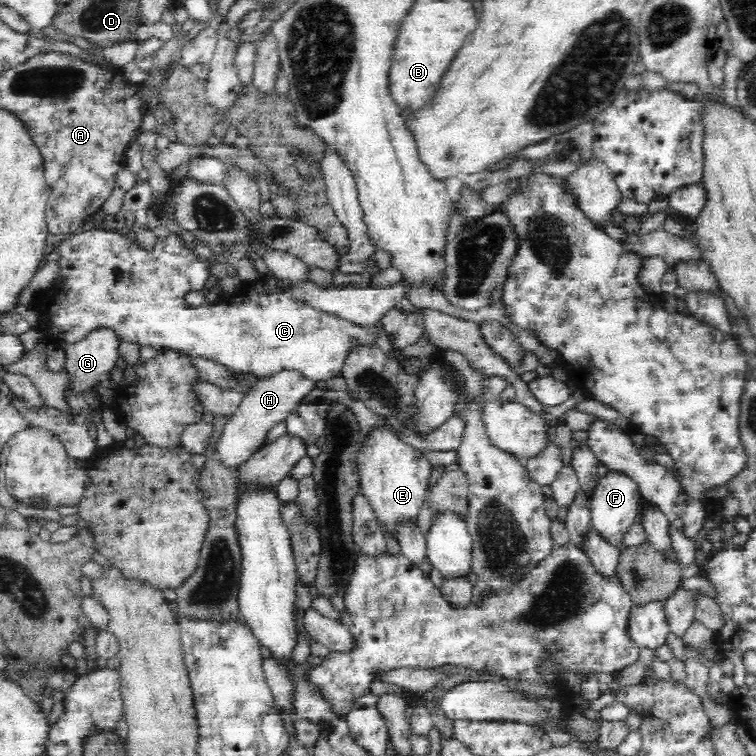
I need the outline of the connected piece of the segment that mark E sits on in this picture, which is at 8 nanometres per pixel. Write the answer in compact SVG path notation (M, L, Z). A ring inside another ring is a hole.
M386 421L384 426L372 428L372 434L368 434L364 442L361 440L355 463L361 493L373 507L381 527L395 536L394 528L401 519L418 518L430 488L428 478L434 467L424 453L416 451L394 434L399 428L397 425Z

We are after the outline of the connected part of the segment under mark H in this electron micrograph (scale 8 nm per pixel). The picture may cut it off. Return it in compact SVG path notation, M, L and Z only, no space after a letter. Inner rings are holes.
M282 369L273 376L258 379L247 392L238 409L230 416L222 429L222 438L218 444L218 457L232 469L242 466L244 460L252 457L269 431L285 419L299 406L301 401L316 389L316 382L309 380L295 369Z

